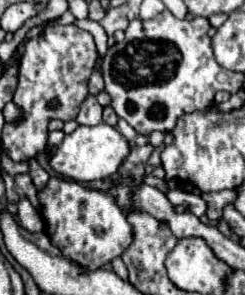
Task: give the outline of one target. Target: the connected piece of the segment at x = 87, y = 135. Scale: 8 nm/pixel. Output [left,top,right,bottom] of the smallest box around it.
[48,123,130,181]

